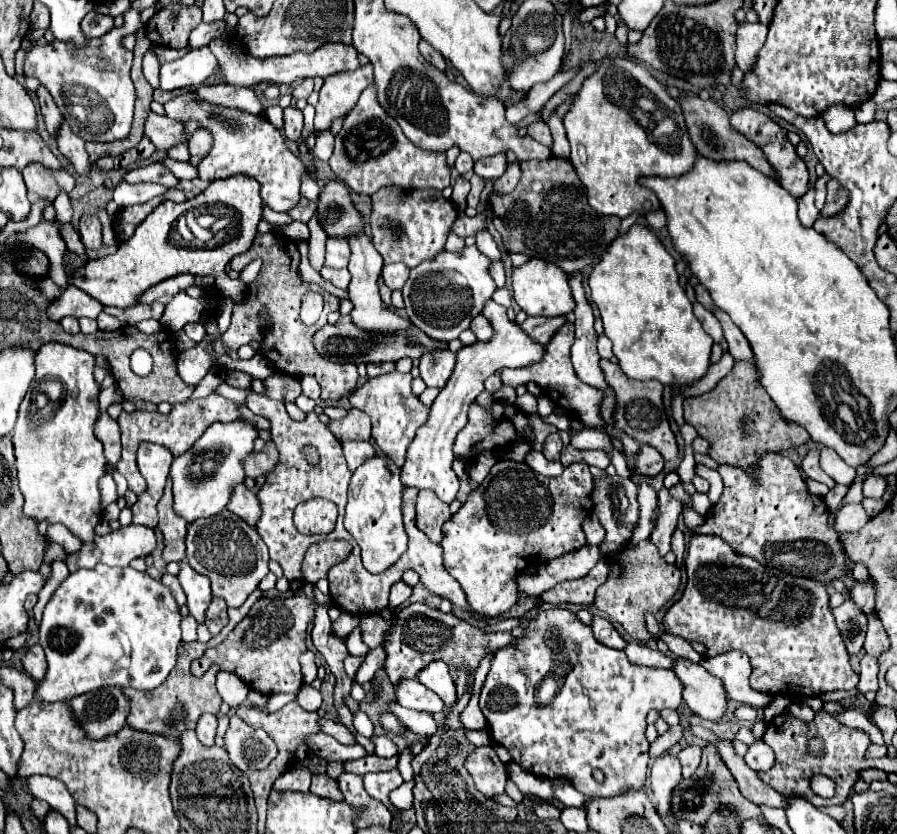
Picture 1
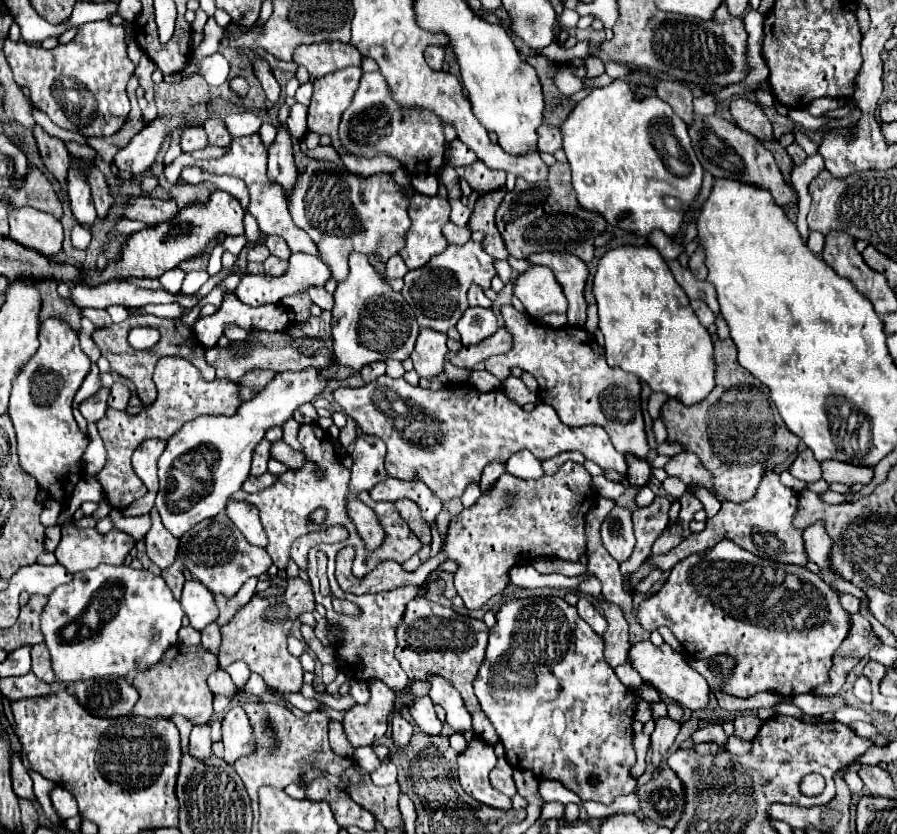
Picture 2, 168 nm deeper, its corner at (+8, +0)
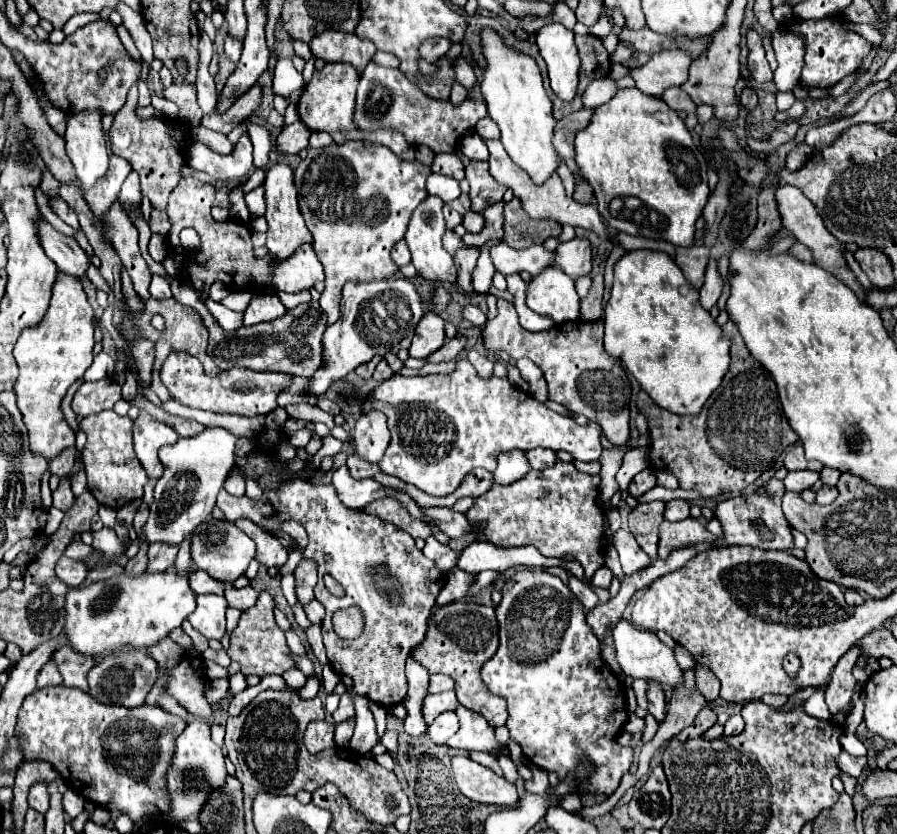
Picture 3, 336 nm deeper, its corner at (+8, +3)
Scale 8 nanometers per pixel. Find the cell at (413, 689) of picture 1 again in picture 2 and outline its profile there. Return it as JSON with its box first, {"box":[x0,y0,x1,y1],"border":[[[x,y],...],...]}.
{"box":[410,696,444,736],"border":[[[428,696],[424,698],[418,698],[412,706],[410,706],[410,716],[416,720],[418,728],[424,732],[424,734],[430,734],[430,736],[440,736],[442,730],[444,730],[444,722],[438,720],[436,712],[434,712],[434,704]]]}

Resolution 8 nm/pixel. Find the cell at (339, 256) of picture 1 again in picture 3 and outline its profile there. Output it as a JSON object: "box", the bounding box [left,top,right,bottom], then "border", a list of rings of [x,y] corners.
{"box":[186,133,254,179],"border":[[[248,133],[240,137],[234,151],[228,155],[214,153],[202,143],[192,143],[186,155],[186,161],[192,169],[204,171],[212,175],[214,179],[242,179],[246,177],[254,165],[252,165],[252,141]]]}

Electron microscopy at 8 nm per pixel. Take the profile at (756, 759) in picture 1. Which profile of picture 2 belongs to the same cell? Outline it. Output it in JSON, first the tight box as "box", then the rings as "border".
{"box":[726,736,750,756],"border":[[[730,736],[728,740],[726,740],[726,752],[730,752],[730,754],[734,754],[734,756],[744,756],[744,754],[748,754],[750,752],[750,742],[748,740],[742,740],[742,738],[738,738],[738,736]]]}

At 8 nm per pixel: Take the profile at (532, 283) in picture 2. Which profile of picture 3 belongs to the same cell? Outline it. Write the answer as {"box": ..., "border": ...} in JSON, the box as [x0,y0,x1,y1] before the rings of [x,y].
{"box":[526,265,580,323],"border":[[[550,265],[528,283],[526,305],[538,315],[550,317],[556,323],[566,323],[578,319],[580,297],[574,289],[574,281],[558,267]]]}

